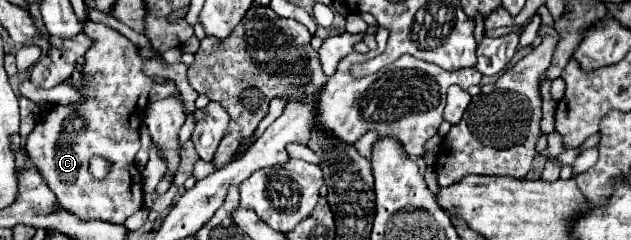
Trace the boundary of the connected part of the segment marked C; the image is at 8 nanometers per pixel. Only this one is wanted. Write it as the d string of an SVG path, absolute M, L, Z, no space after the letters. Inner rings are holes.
M88 22L83 32L95 42L86 54L84 66L88 88L82 90L82 94L86 94L88 100L78 108L54 106L46 120L36 124L28 136L26 150L62 208L82 220L98 218L124 224L128 216L142 208L142 176L134 158L140 150L138 128L154 78L146 76L142 70L146 58L142 58L138 48L114 28ZM94 154L102 154L114 164L106 180L94 180L88 174L88 160Z

